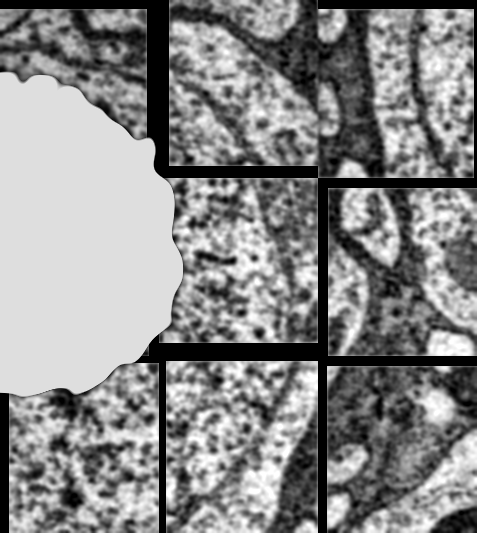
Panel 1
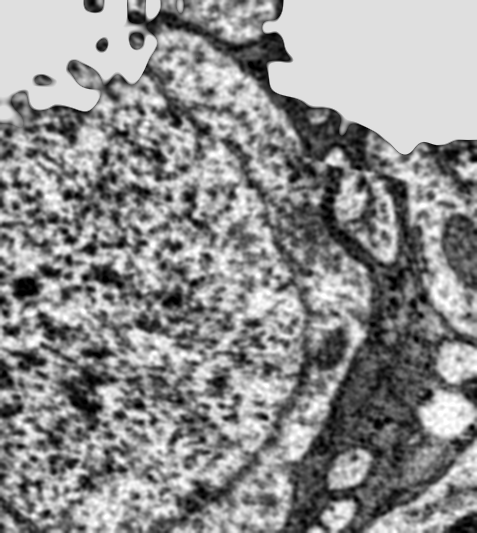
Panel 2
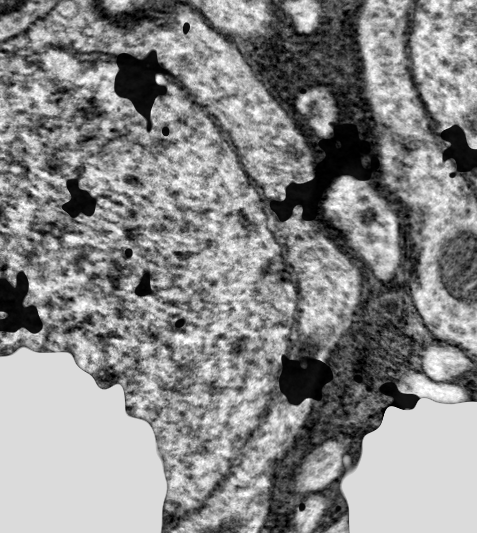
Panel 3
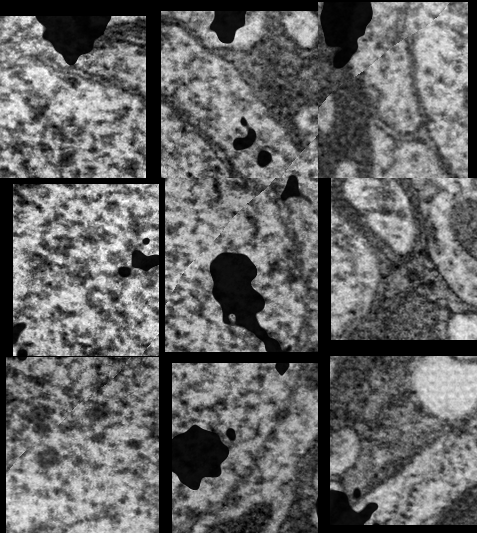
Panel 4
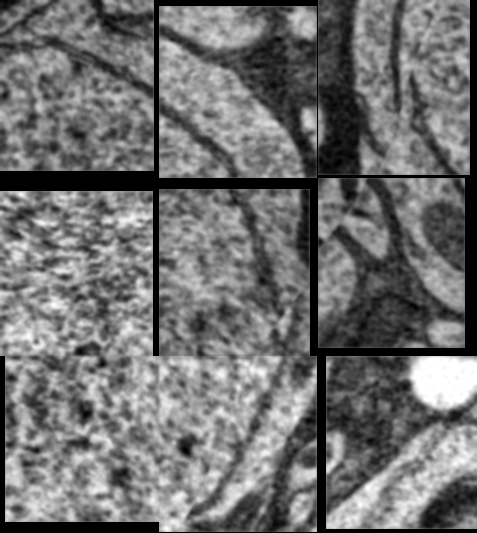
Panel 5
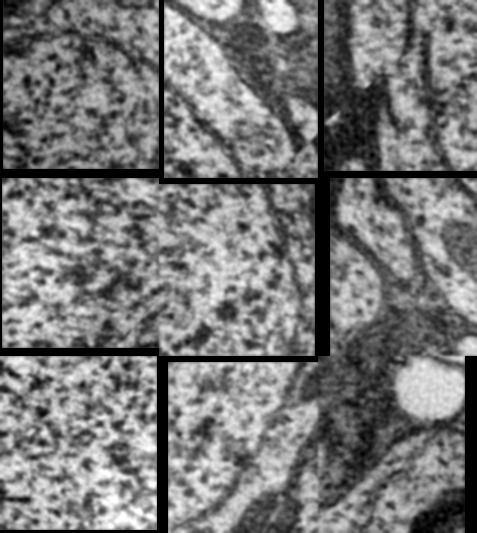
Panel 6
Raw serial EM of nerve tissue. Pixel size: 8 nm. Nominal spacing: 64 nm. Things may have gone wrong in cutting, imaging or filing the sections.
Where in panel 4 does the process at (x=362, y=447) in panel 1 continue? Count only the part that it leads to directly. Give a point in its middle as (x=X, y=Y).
(x=339, y=451)

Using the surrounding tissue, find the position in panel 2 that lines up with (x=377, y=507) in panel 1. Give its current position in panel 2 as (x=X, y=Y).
(x=387, y=510)

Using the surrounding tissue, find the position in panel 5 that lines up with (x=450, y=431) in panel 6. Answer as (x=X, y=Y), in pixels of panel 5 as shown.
(x=465, y=421)

